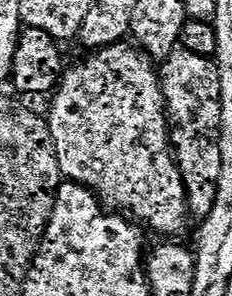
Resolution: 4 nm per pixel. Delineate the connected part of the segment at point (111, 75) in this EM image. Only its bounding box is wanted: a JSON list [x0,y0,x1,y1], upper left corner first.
[46,42,186,238]

